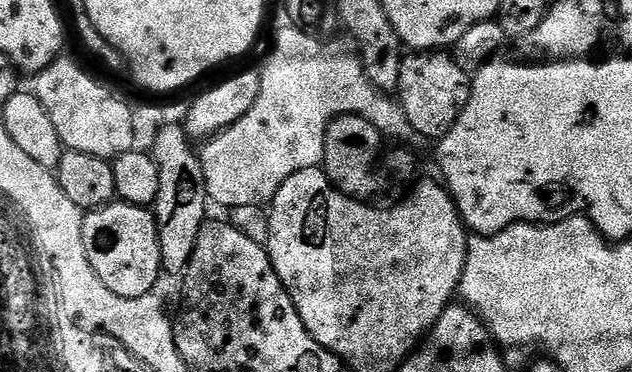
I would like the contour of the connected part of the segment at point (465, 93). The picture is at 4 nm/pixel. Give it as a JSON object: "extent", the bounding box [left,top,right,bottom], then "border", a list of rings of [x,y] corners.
{"extent":[396,50,471,142],"border":[[[442,50],[415,51],[403,55],[396,96],[414,129],[427,141],[437,142],[456,126],[456,118],[468,106],[471,79],[471,73],[456,66],[453,55]]]}

